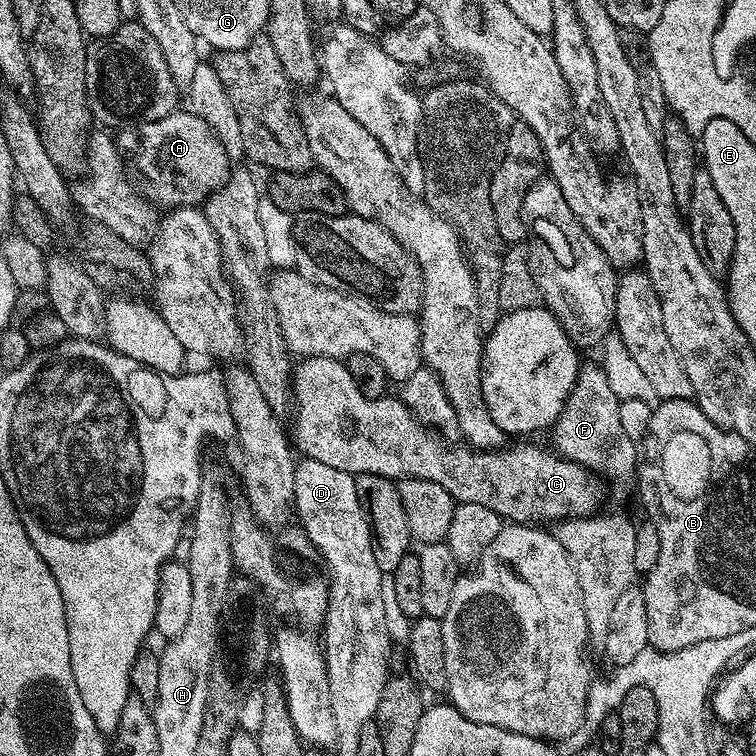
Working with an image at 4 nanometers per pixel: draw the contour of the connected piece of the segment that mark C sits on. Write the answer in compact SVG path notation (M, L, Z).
M325 356L301 359L294 368L294 412L295 408L296 428L292 430L295 447L299 451L301 448L307 459L326 462L326 466L351 472L355 477L378 474L397 482L407 479L438 482L438 486L445 488L457 502L478 502L478 506L490 506L490 510L514 524L540 526L545 523L543 520L578 520L582 516L595 516L602 508L600 503L604 500L605 481L591 468L583 468L578 462L567 460L551 447L524 444L528 442L512 442L512 445L509 443L491 450L477 450L471 446L456 448L460 446L453 446L440 437L439 432L419 424L403 400L395 395L385 394L376 400L366 398L366 394L358 390L354 378L350 378L350 370L344 360Z

